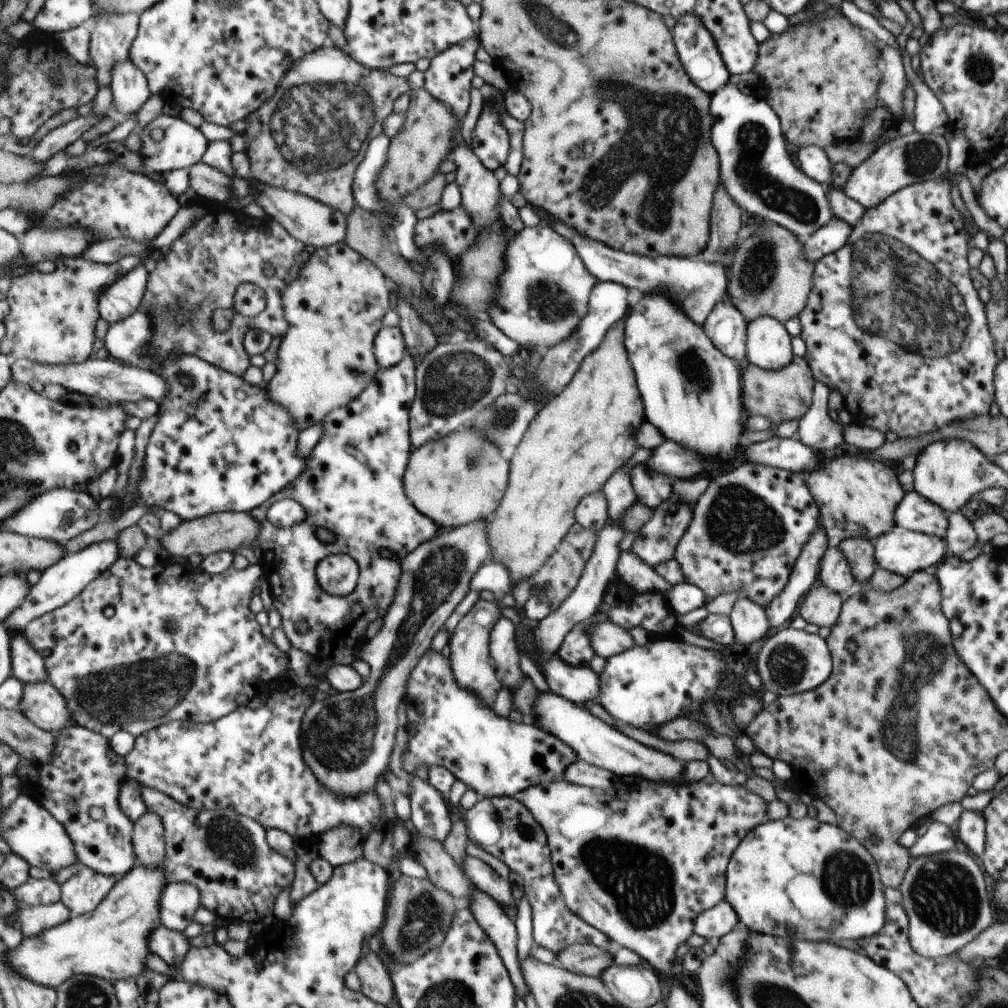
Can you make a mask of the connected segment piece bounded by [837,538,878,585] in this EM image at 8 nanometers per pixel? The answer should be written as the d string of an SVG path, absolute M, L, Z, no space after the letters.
M849 538L842 540L837 548L844 552L844 556L850 562L851 571L856 575L860 585L868 582L878 567L874 558L874 546L870 540Z

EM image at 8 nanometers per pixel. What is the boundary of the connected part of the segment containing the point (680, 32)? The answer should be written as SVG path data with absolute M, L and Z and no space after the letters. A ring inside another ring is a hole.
M694 15L681 16L676 21L672 34L674 34L674 44L676 44L678 56L686 74L690 76L690 80L710 95L719 91L720 88L724 88L731 71L724 66L723 55L719 48L716 48L716 41L712 38L712 33L707 31L703 21Z

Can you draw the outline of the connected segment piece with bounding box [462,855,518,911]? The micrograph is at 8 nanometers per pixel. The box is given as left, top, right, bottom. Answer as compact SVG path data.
M466 855L462 862L462 869L475 888L489 894L498 904L517 910L518 905L515 904L512 896L509 880L504 880L486 862Z

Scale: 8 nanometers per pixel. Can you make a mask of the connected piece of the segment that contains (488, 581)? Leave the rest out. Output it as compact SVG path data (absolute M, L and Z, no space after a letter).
M491 562L479 568L479 572L476 572L468 590L477 593L488 590L500 597L508 594L513 587L511 572L508 572L506 566Z

